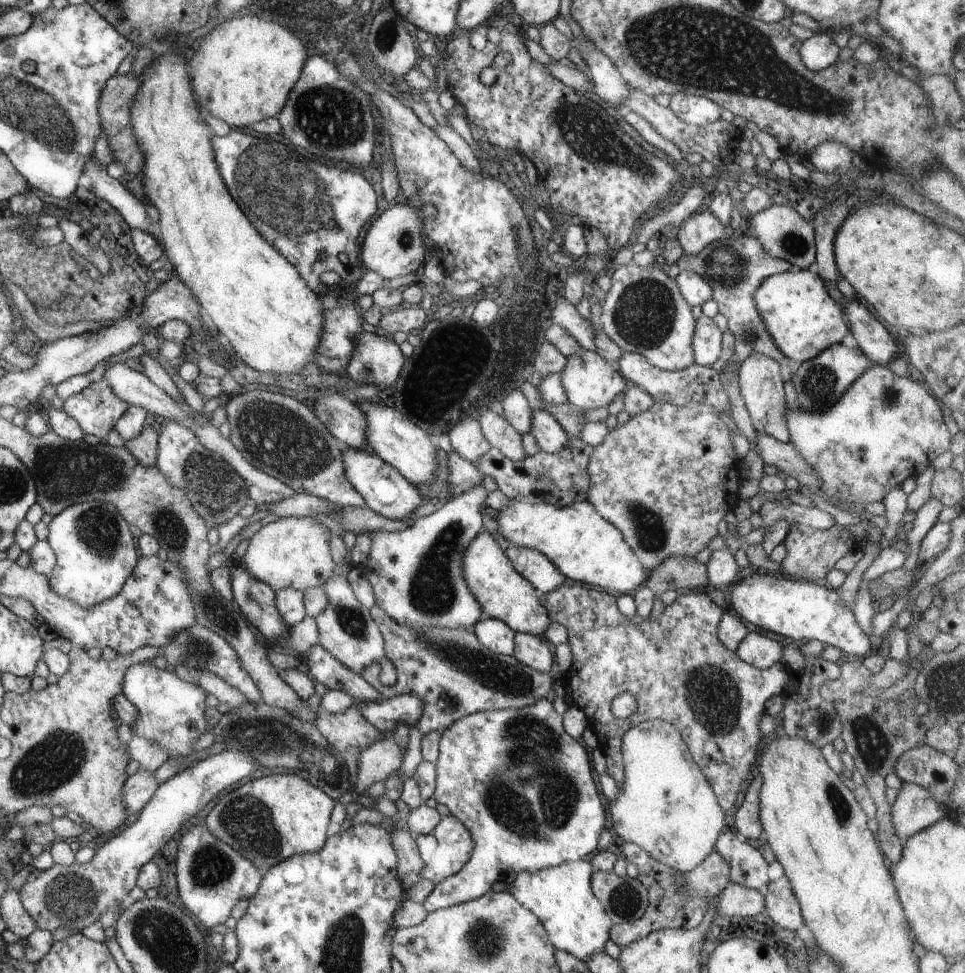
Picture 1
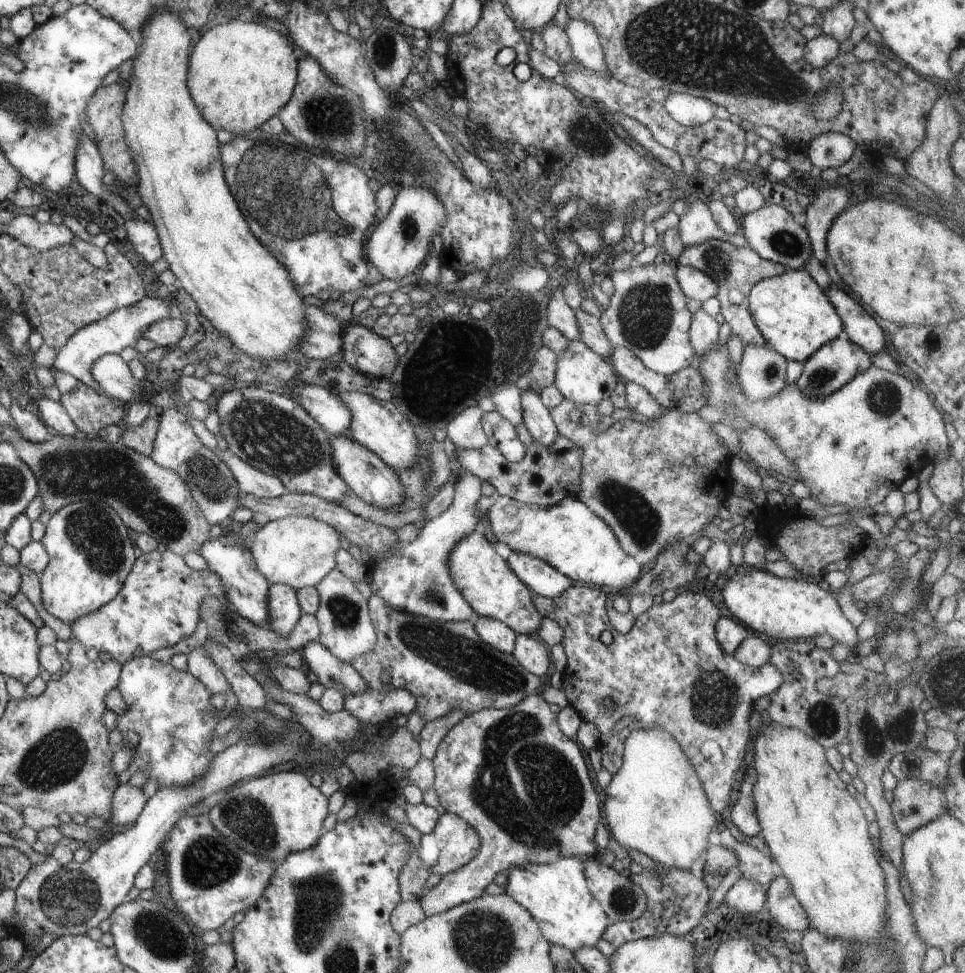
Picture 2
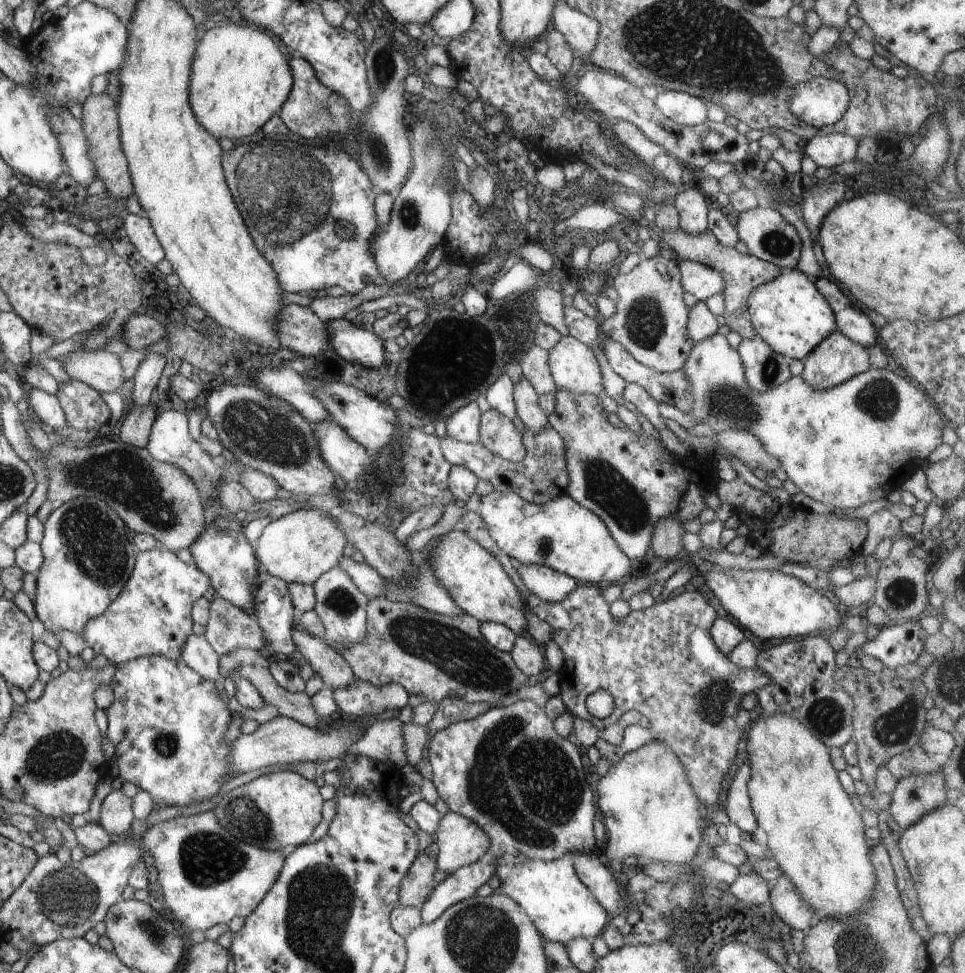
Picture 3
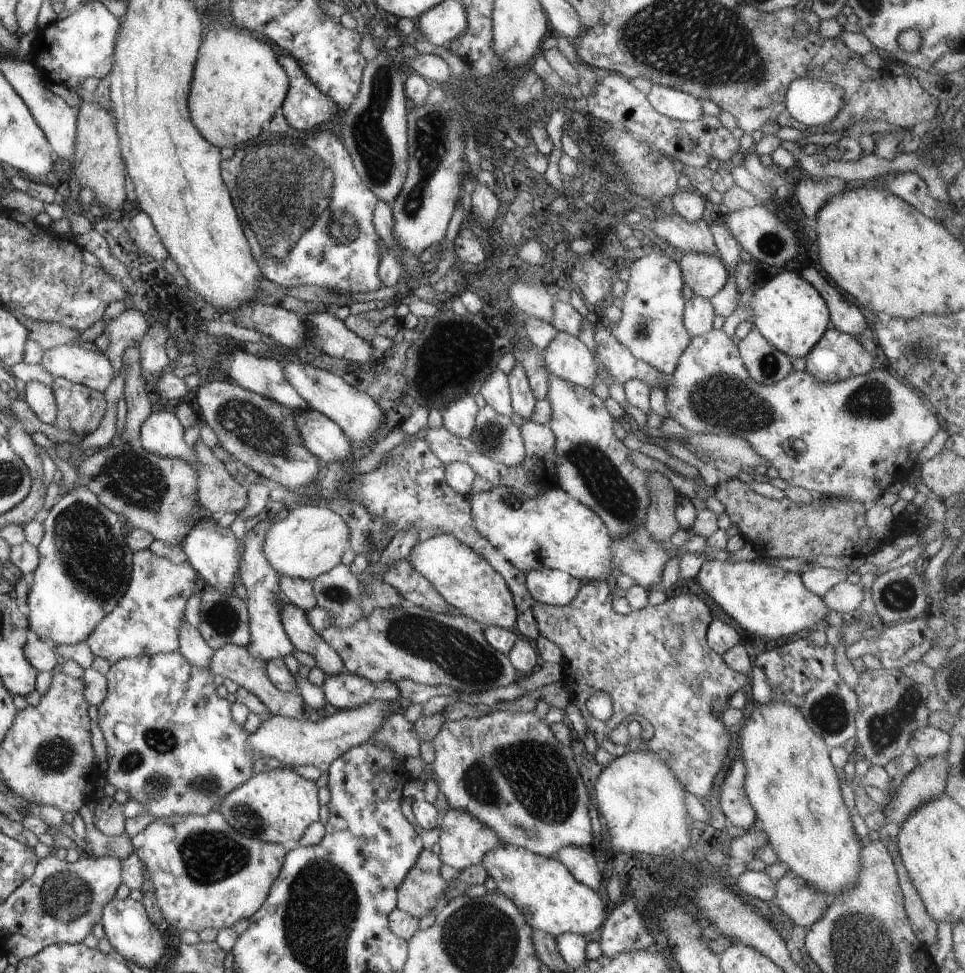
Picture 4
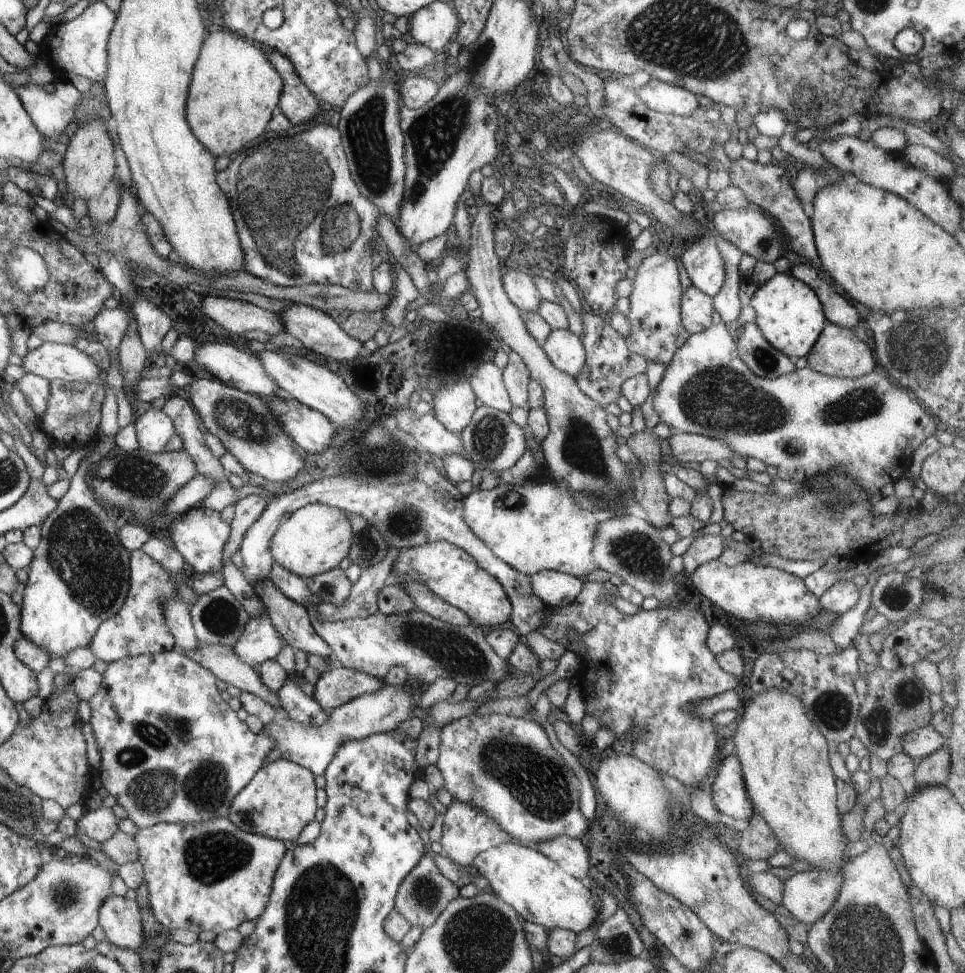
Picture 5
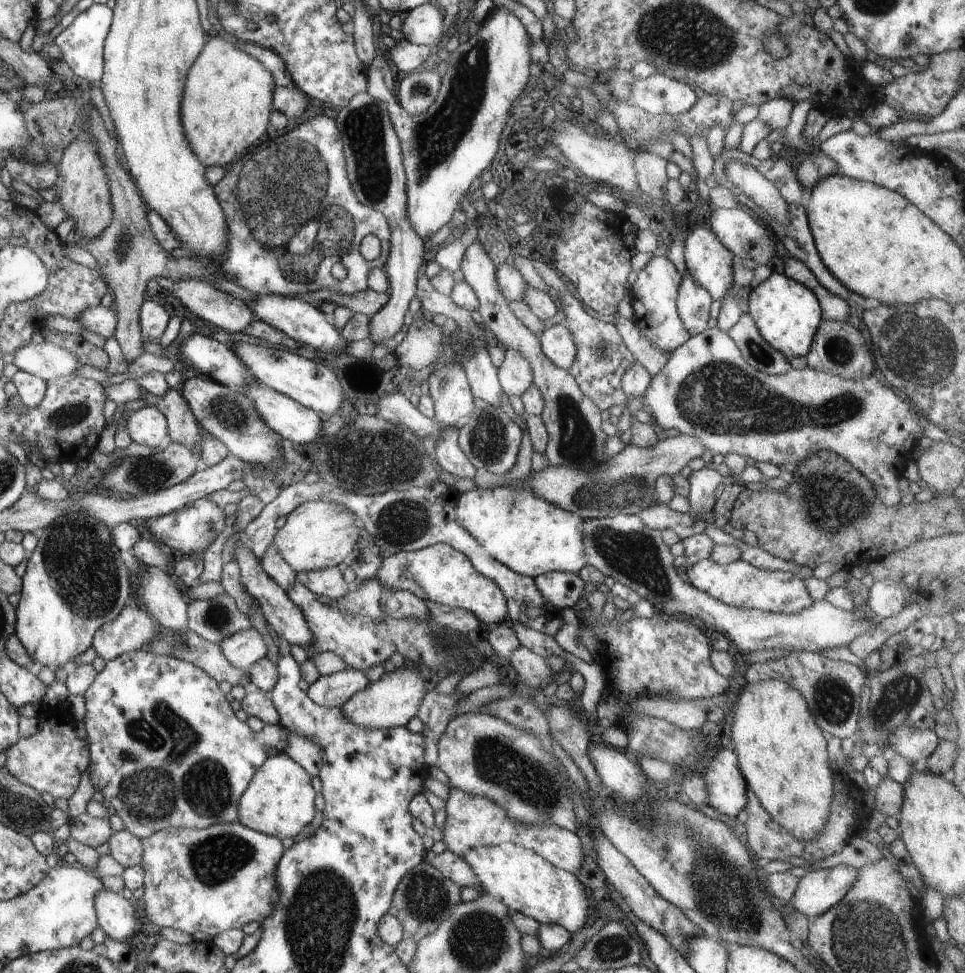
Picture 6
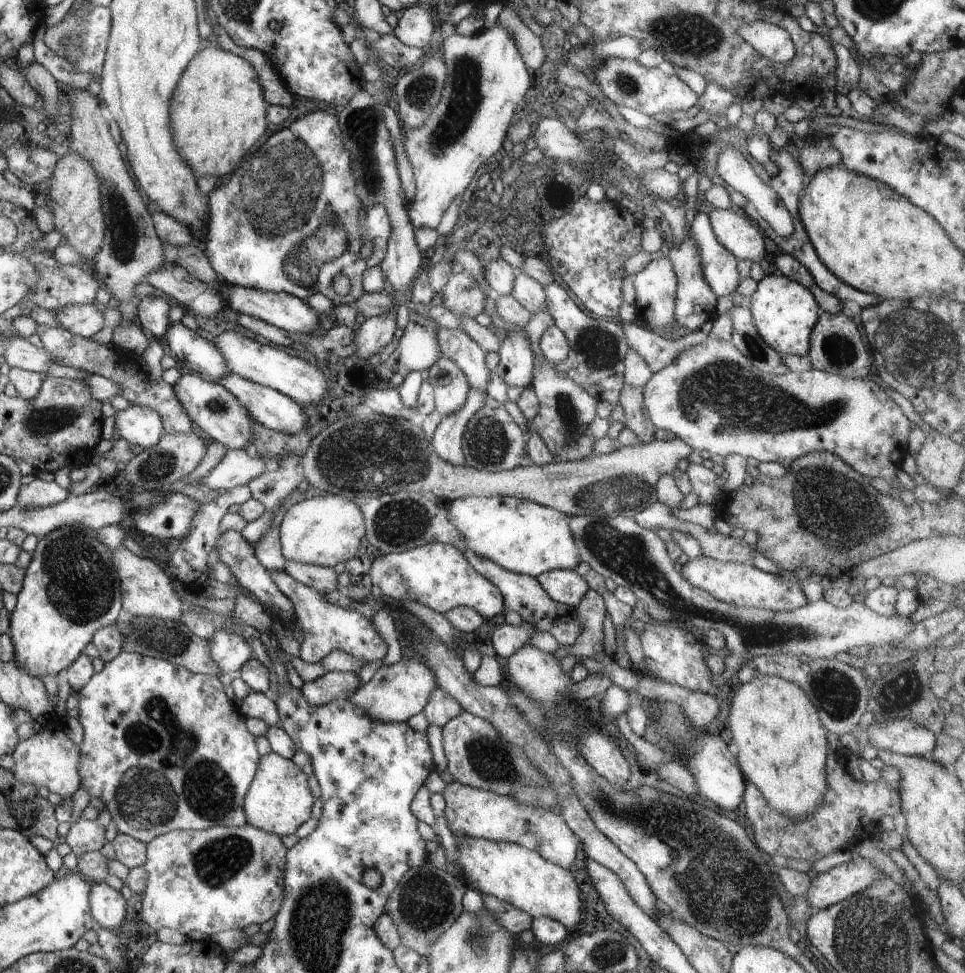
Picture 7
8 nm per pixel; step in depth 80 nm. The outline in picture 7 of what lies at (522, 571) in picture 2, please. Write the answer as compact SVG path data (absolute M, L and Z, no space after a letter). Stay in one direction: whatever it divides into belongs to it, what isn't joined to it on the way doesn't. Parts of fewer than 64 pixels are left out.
M552 570L537 577L538 584L546 594L560 604L576 609L589 586L575 570Z

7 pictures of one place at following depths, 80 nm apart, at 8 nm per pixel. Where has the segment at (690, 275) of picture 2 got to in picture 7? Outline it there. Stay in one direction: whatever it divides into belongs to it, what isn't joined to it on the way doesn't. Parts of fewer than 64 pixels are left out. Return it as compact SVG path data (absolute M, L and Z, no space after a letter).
M696 210L691 219L690 234L700 252L704 280L717 298L731 295L742 282L736 269L737 259L716 241L708 215Z

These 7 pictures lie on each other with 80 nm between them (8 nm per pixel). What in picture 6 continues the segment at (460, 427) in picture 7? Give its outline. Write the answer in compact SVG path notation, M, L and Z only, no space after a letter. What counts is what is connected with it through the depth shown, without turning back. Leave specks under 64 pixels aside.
M456 426L452 428L442 427L442 436L436 445L436 460L439 466L448 472L458 476L458 478L473 479L476 468L468 461L466 454L462 452L458 444L458 430Z

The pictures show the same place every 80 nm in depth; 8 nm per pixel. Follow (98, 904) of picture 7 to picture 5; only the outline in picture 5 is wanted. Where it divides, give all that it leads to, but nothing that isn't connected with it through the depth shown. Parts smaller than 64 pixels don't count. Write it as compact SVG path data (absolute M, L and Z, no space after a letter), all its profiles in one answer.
M112 895L104 900L98 916L99 926L116 947L137 950L145 942L140 908L134 900Z

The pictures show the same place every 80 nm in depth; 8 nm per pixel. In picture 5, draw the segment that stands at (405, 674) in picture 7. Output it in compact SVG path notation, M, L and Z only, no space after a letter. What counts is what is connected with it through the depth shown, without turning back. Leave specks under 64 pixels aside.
M385 685L378 691L358 696L351 702L332 710L328 721L320 727L304 726L296 720L290 720L284 712L278 710L274 720L270 724L264 724L262 732L268 738L272 738L274 748L279 748L280 758L307 768L315 777L318 777L326 771L342 743L395 730L400 724L413 717L417 706L414 704L412 688L415 688L415 685L410 687Z

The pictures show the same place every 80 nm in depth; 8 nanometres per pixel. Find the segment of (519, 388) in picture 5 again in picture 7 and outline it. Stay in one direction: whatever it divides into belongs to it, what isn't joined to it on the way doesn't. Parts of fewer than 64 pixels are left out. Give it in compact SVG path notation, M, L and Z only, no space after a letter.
M518 326L501 340L500 364L494 370L508 387L526 389L533 382L534 355L525 326Z

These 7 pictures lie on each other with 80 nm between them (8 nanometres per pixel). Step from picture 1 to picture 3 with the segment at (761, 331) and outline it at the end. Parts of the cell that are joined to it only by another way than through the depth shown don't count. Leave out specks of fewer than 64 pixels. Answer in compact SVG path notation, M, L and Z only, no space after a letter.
M648 224L648 227L652 229L653 235L664 240L665 247L676 254L678 258L680 257L680 260L700 262L704 266L710 266L718 274L722 274L722 278L724 278L724 291L722 292L722 296L724 296L724 314L722 316L726 320L726 325L730 327L731 331L737 332L742 339L754 338L757 333L753 328L752 322L750 322L747 312L742 311L742 307L746 306L747 297L754 288L757 288L764 282L773 280L776 276L782 274L783 269L774 266L774 264L763 262L756 256L742 254L735 248L722 246L710 230L692 236L692 234L684 232L680 227L678 230L670 230L670 232L658 228L655 224Z

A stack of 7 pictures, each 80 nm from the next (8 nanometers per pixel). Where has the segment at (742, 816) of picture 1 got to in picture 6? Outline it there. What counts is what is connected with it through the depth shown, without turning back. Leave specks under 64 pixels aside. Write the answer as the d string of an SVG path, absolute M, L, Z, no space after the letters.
M718 748L707 766L700 771L706 782L710 806L725 816L738 816L746 808L748 788L737 755L732 750Z

